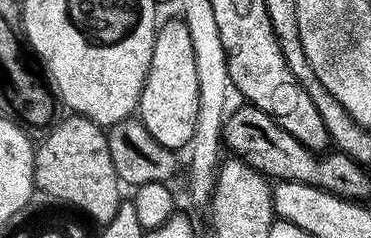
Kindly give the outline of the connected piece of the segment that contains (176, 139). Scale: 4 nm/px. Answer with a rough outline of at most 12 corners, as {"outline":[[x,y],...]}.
{"outline":[[183,20],[157,28],[138,119],[167,149],[192,140],[198,67]]}

